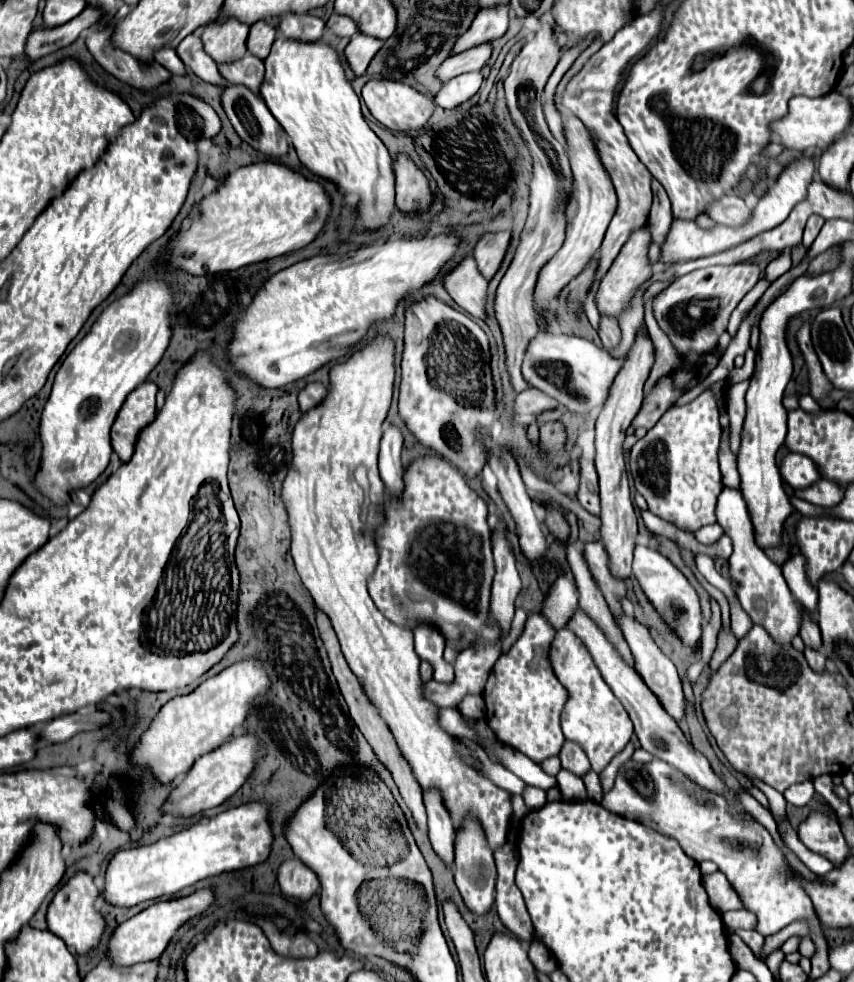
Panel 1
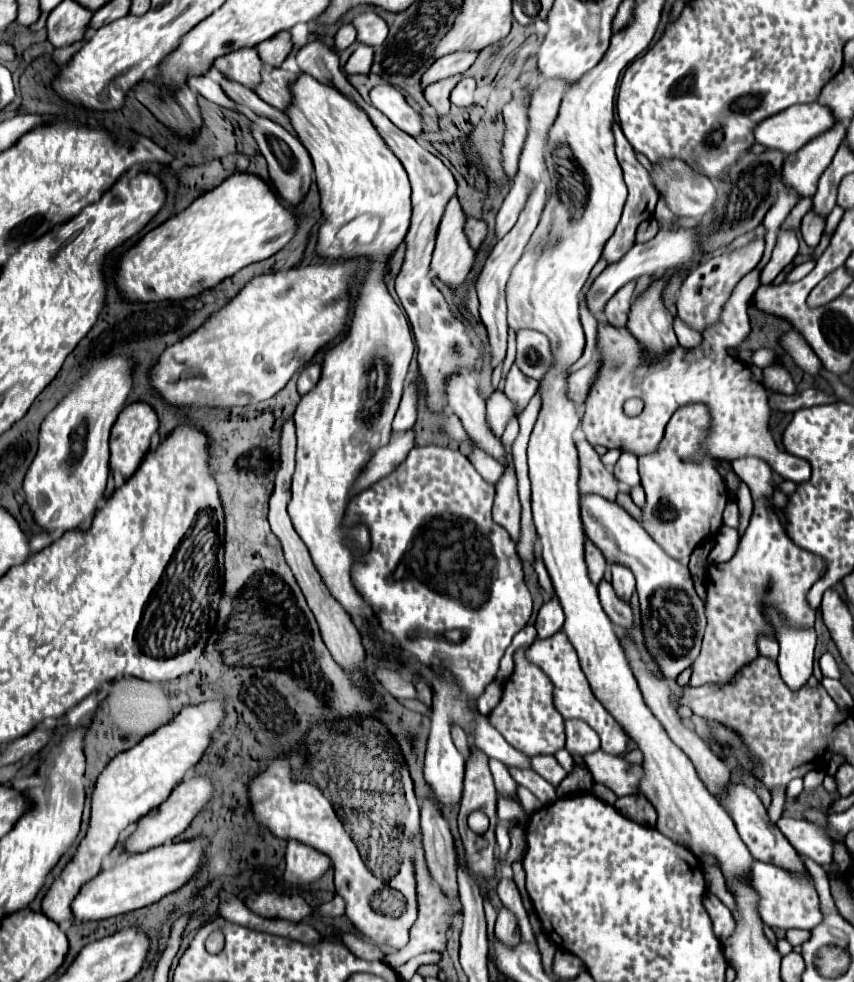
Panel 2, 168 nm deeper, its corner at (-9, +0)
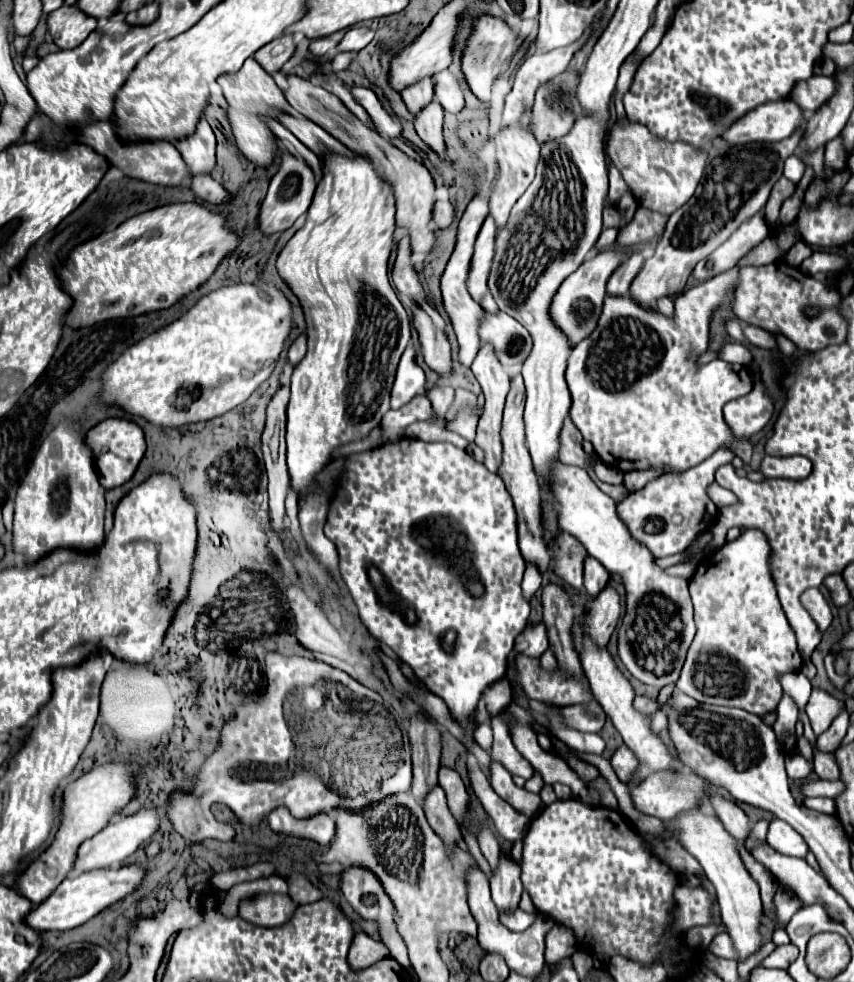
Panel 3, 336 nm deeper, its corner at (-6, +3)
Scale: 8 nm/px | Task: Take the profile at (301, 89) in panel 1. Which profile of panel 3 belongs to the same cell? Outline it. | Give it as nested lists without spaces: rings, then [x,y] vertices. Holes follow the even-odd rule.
[[[328,154],[324,160],[324,176],[316,188],[314,200],[308,208],[308,216],[304,226],[290,238],[290,242],[282,248],[282,252],[278,254],[276,260],[276,270],[280,274],[280,278],[288,284],[288,288],[294,292],[294,296],[300,300],[300,306],[304,310],[304,318],[306,318],[306,336],[308,336],[308,344],[306,344],[306,356],[304,360],[294,366],[292,372],[292,394],[290,394],[290,402],[288,402],[288,434],[286,434],[286,444],[288,444],[288,470],[290,470],[290,478],[292,484],[296,488],[296,492],[300,494],[302,488],[308,488],[312,478],[328,464],[330,454],[334,452],[334,448],[338,448],[340,444],[352,442],[352,440],[360,440],[364,436],[368,436],[368,432],[380,424],[382,416],[390,410],[390,390],[392,390],[392,382],[396,376],[396,366],[398,360],[410,340],[410,318],[408,312],[404,310],[402,302],[398,300],[394,288],[388,282],[388,256],[392,250],[392,232],[396,226],[394,214],[396,214],[396,206],[394,206],[394,194],[390,190],[388,184],[384,184],[378,174],[374,172],[374,168],[370,166],[368,160],[362,160],[362,156],[354,156],[354,158],[346,158],[340,154]]]

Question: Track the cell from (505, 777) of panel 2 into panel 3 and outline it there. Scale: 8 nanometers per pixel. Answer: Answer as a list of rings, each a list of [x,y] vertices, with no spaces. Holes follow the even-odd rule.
[[[490,722],[480,724],[474,732],[474,740],[485,751],[490,752],[493,743],[493,732]]]

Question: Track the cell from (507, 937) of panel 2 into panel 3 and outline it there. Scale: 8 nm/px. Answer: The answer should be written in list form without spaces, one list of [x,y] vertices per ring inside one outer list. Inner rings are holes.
[[[500,850],[498,868],[490,876],[490,888],[492,888],[492,900],[500,912],[510,914],[518,908],[522,894],[520,866],[504,850]]]

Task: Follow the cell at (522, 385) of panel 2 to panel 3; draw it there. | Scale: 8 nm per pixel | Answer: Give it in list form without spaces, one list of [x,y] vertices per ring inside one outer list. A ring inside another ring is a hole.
[[[522,376],[512,378],[510,392],[504,406],[504,420],[502,420],[502,472],[498,476],[506,484],[514,500],[514,508],[518,512],[518,544],[520,552],[526,562],[532,562],[540,572],[546,572],[550,566],[550,552],[546,544],[542,544],[542,492],[538,488],[538,476],[534,476],[534,466],[530,464],[530,452],[526,452],[526,438],[524,438],[524,400],[526,390]]]

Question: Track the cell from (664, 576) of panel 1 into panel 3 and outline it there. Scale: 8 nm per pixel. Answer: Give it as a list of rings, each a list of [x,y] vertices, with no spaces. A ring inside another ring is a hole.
[[[558,460],[558,468],[554,468],[554,504],[558,504],[558,526],[566,532],[570,532],[574,538],[584,544],[586,552],[594,556],[596,560],[602,562],[602,566],[608,568],[608,572],[616,572],[622,576],[624,586],[626,586],[626,614],[622,618],[622,626],[618,630],[618,656],[622,664],[630,670],[634,678],[640,682],[654,686],[654,688],[664,688],[668,684],[674,684],[680,676],[686,650],[690,646],[690,640],[696,634],[694,618],[692,618],[692,600],[688,594],[688,580],[678,578],[678,576],[668,576],[662,568],[654,564],[652,554],[648,548],[638,544],[622,520],[616,514],[616,502],[606,496],[586,474],[584,468],[574,468],[566,466]]]

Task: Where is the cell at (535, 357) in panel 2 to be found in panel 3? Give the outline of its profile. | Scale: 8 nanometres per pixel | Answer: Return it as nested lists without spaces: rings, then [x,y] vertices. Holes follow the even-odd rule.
[[[484,310],[484,318],[478,324],[478,336],[480,344],[494,346],[502,366],[522,364],[532,350],[532,338],[528,330],[506,312],[492,314]]]

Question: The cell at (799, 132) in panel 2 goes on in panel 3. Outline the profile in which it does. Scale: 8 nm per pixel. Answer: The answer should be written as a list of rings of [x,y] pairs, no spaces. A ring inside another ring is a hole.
[[[792,100],[766,102],[754,108],[754,112],[746,112],[742,120],[736,120],[722,134],[722,140],[728,144],[778,142],[788,138],[804,122],[804,112]]]

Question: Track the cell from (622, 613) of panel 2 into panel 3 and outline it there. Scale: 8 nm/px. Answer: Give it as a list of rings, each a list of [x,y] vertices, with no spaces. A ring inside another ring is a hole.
[[[586,556],[586,560],[584,560],[584,588],[586,588],[586,592],[590,596],[598,596],[602,592],[602,588],[606,586],[608,578],[610,578],[608,570],[592,556]]]

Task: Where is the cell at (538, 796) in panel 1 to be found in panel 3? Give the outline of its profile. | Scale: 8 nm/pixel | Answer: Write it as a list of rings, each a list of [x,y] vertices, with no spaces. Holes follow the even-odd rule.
[[[496,716],[492,718],[492,730],[494,730],[494,744],[492,744],[492,760],[500,762],[512,776],[522,776],[522,778],[530,778],[534,774],[532,764],[514,748],[510,732],[506,728],[506,724],[502,724],[502,720],[498,720]]]

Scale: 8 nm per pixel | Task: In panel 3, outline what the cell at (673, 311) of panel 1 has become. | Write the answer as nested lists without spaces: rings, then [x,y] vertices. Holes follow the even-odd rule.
[[[756,212],[752,220],[746,220],[746,224],[742,224],[730,236],[730,240],[726,240],[720,248],[716,248],[716,252],[712,252],[708,258],[698,262],[692,276],[702,282],[734,268],[740,262],[740,258],[746,256],[746,252],[750,252],[754,246],[758,246],[762,240],[768,238],[768,232],[770,228],[766,224],[764,212]]]

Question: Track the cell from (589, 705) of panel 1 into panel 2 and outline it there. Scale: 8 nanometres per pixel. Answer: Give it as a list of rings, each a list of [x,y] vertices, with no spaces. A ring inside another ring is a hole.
[[[559,631],[557,635],[549,637],[549,639],[541,639],[537,643],[531,645],[531,649],[527,651],[527,657],[539,665],[547,677],[553,681],[555,691],[553,691],[553,699],[555,699],[555,707],[557,711],[565,717],[565,719],[581,719],[585,721],[589,727],[593,727],[593,731],[597,731],[599,739],[601,739],[601,749],[609,755],[625,755],[627,753],[627,745],[629,745],[629,737],[625,733],[625,729],[617,723],[617,719],[603,707],[603,703],[593,695],[591,685],[579,665],[577,659],[577,651],[575,647],[569,643],[569,637],[565,635],[565,631]]]

